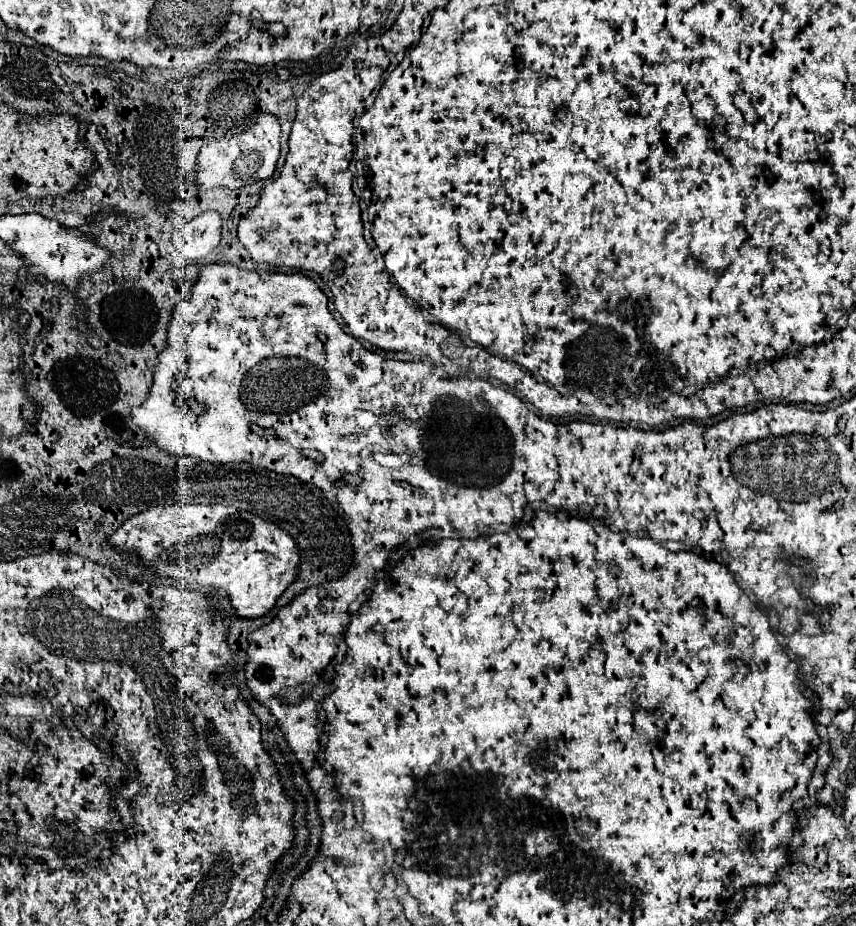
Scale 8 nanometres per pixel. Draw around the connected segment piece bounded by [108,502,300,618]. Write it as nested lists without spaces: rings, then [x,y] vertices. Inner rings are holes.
[[[172,504],[154,506],[142,514],[128,518],[108,540],[118,552],[132,552],[142,558],[158,574],[170,572],[174,578],[186,578],[192,586],[214,586],[230,594],[230,602],[238,616],[242,618],[262,618],[266,616],[282,592],[296,580],[300,566],[300,552],[292,536],[280,530],[266,518],[248,514],[236,506],[224,504]]]

